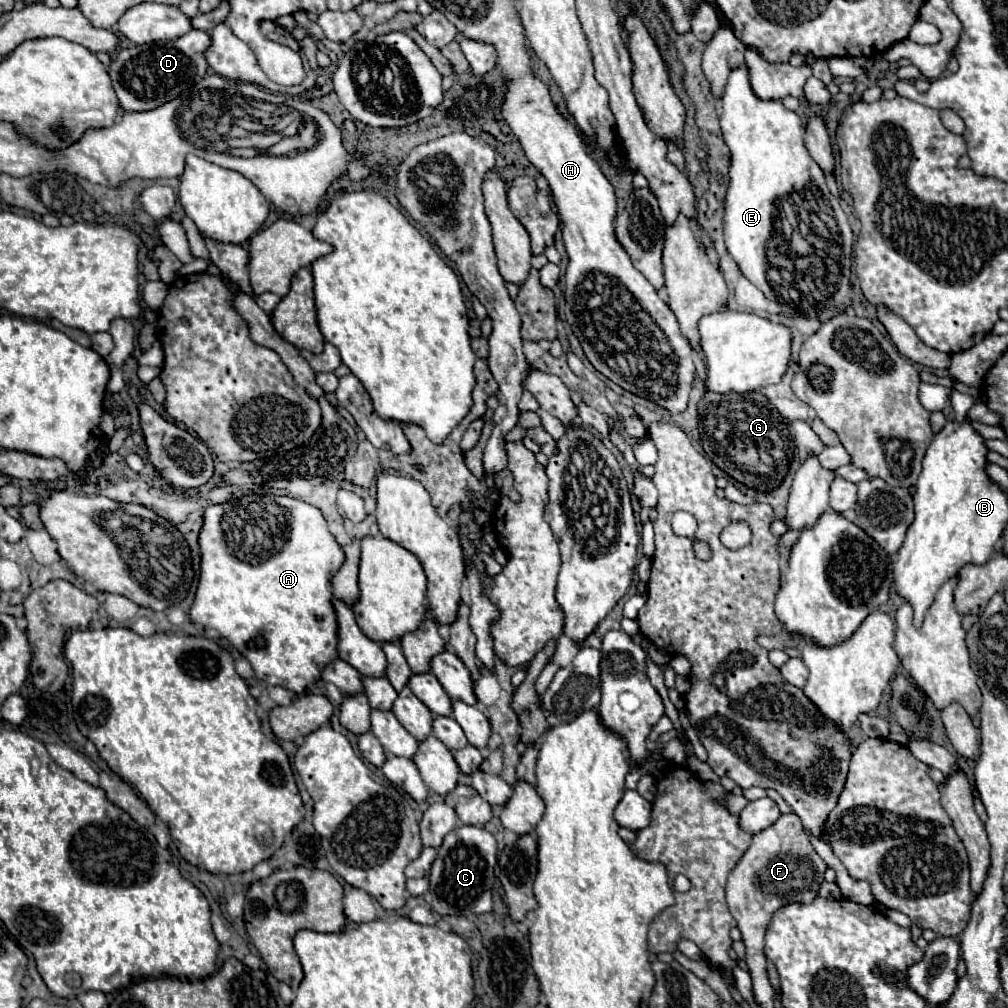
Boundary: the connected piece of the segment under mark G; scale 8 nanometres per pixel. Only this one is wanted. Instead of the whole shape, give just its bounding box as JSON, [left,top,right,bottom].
[697,388,795,492]

